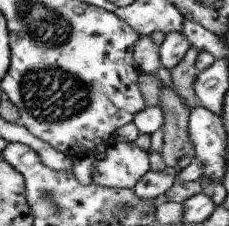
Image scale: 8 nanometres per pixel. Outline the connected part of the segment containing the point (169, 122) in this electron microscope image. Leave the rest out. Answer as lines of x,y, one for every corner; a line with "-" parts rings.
162,85
160,92
159,107
164,113
164,142
160,154
167,167
179,172
189,167
195,157
187,134
190,109
169,86

